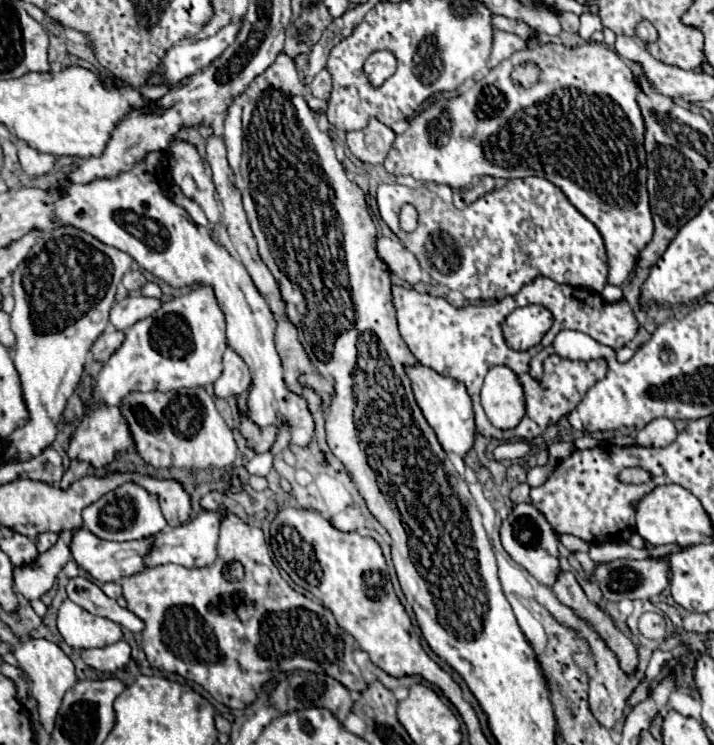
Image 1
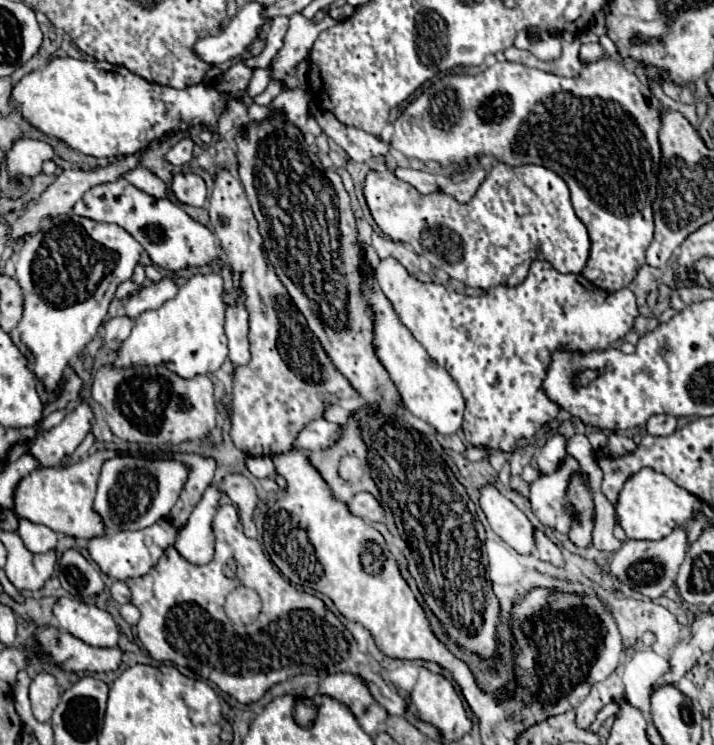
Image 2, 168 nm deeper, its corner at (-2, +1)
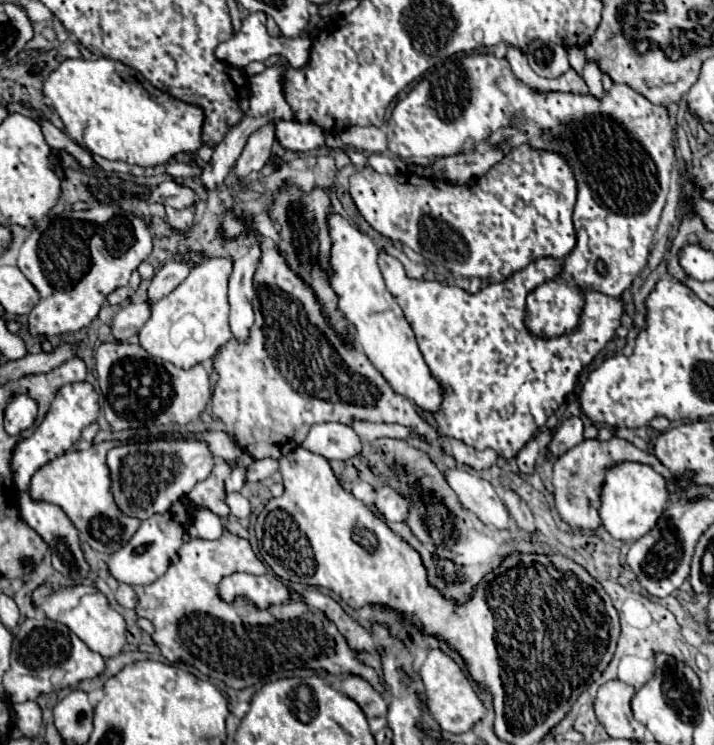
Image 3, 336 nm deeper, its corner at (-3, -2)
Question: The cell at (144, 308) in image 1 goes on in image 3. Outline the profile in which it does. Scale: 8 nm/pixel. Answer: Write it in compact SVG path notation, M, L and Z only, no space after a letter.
M169 261L165 263L153 277L149 287L149 301L155 303L157 299L169 295L191 271L191 261Z

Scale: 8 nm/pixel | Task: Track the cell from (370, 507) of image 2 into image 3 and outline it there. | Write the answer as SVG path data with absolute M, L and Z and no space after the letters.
M379 487L375 505L387 521L405 521L411 501L399 495L393 487Z

